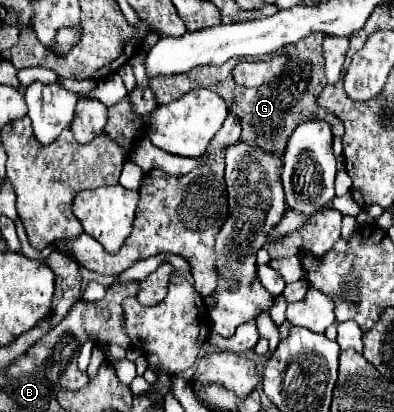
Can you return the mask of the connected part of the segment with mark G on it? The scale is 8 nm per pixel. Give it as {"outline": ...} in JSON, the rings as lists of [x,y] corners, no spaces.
{"outline":[[[311,34],[307,38],[303,38],[301,42],[293,44],[293,46],[285,46],[281,52],[277,54],[285,54],[289,60],[287,60],[287,66],[283,68],[281,76],[275,78],[271,84],[267,86],[261,86],[261,88],[245,88],[245,86],[239,86],[233,82],[231,78],[231,70],[233,70],[233,60],[225,62],[225,66],[203,66],[203,68],[197,68],[197,70],[191,70],[189,74],[177,74],[177,76],[161,76],[161,78],[151,78],[149,80],[149,88],[151,92],[155,94],[155,100],[161,104],[161,102],[173,102],[173,98],[179,98],[179,90],[189,90],[189,88],[209,88],[213,92],[217,92],[225,102],[227,102],[227,108],[229,112],[239,118],[241,122],[241,142],[249,142],[249,146],[253,148],[261,148],[269,154],[275,154],[275,156],[283,156],[285,148],[287,148],[287,140],[289,136],[293,134],[293,130],[307,118],[317,118],[317,120],[325,120],[329,122],[329,126],[333,128],[333,136],[341,138],[343,136],[343,126],[341,126],[341,120],[339,118],[333,118],[331,114],[325,114],[325,110],[317,108],[315,100],[317,96],[321,94],[321,90],[325,88],[327,84],[327,78],[325,78],[325,72],[323,72],[323,62],[321,62],[321,34]]]}

